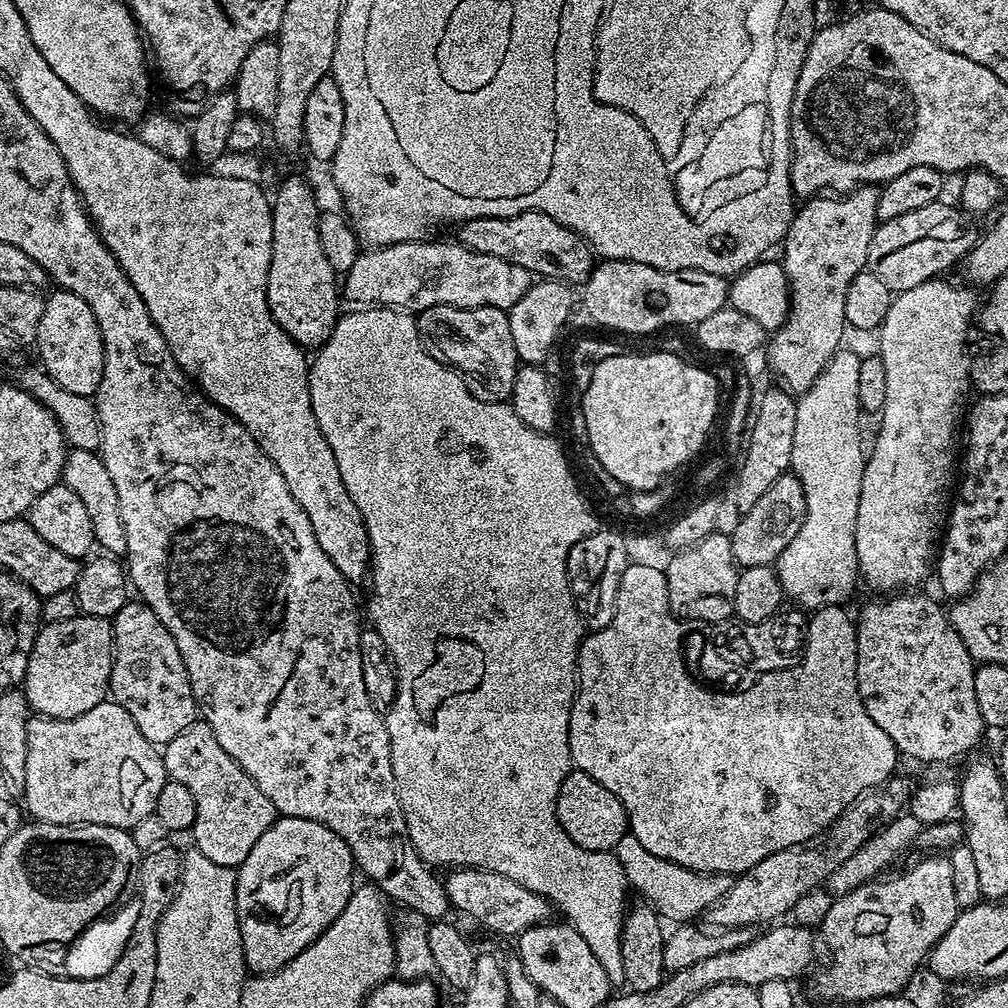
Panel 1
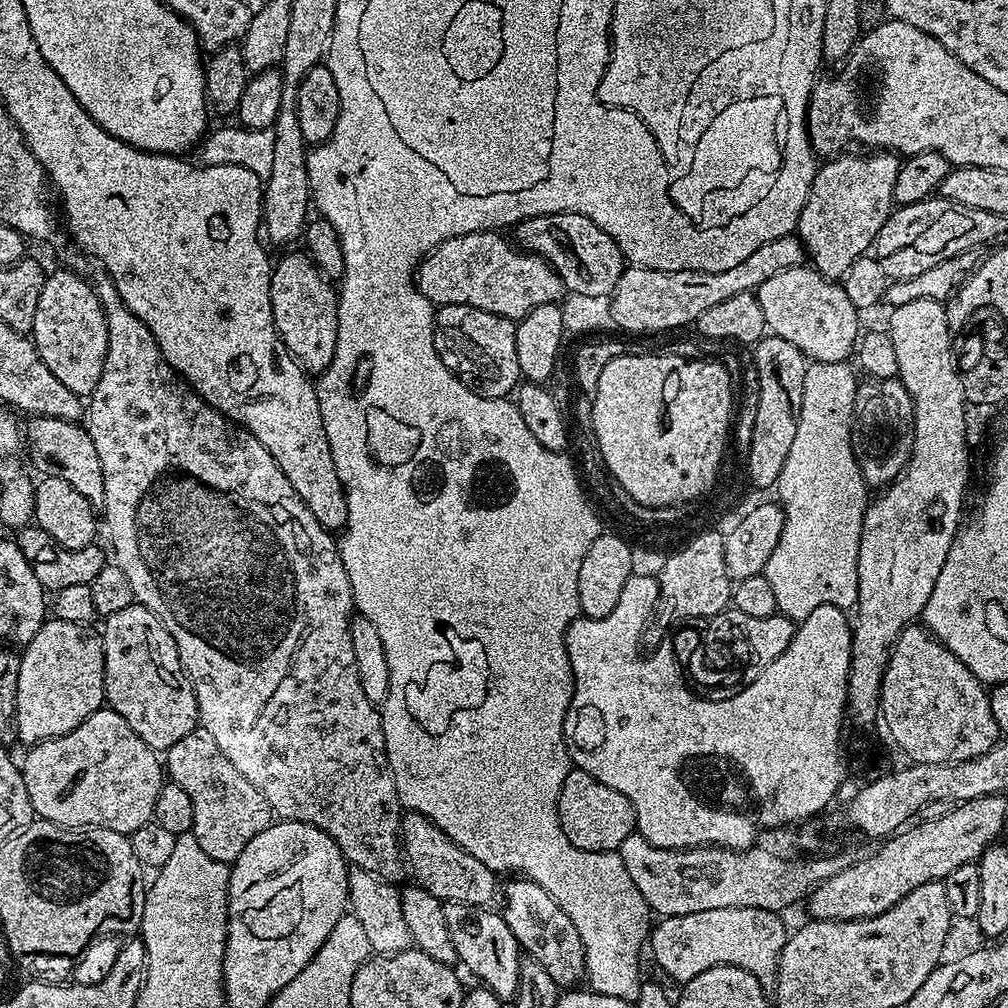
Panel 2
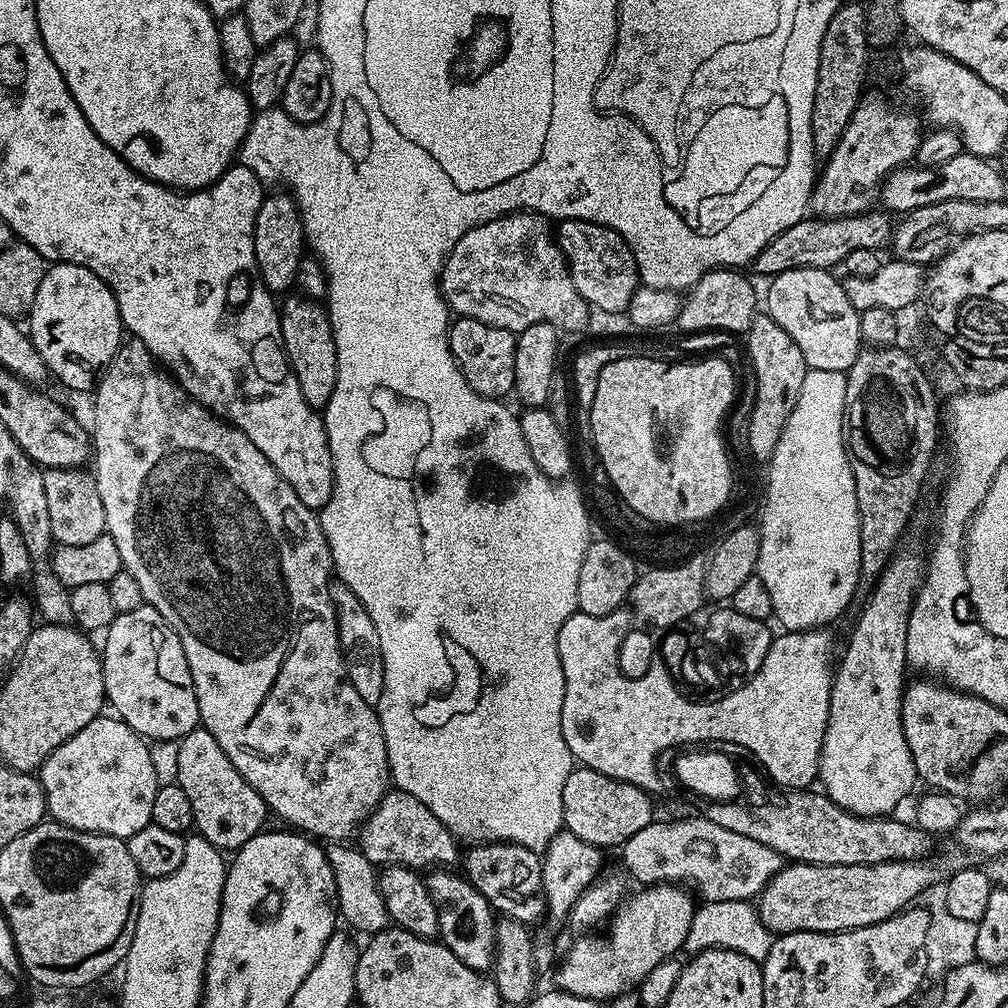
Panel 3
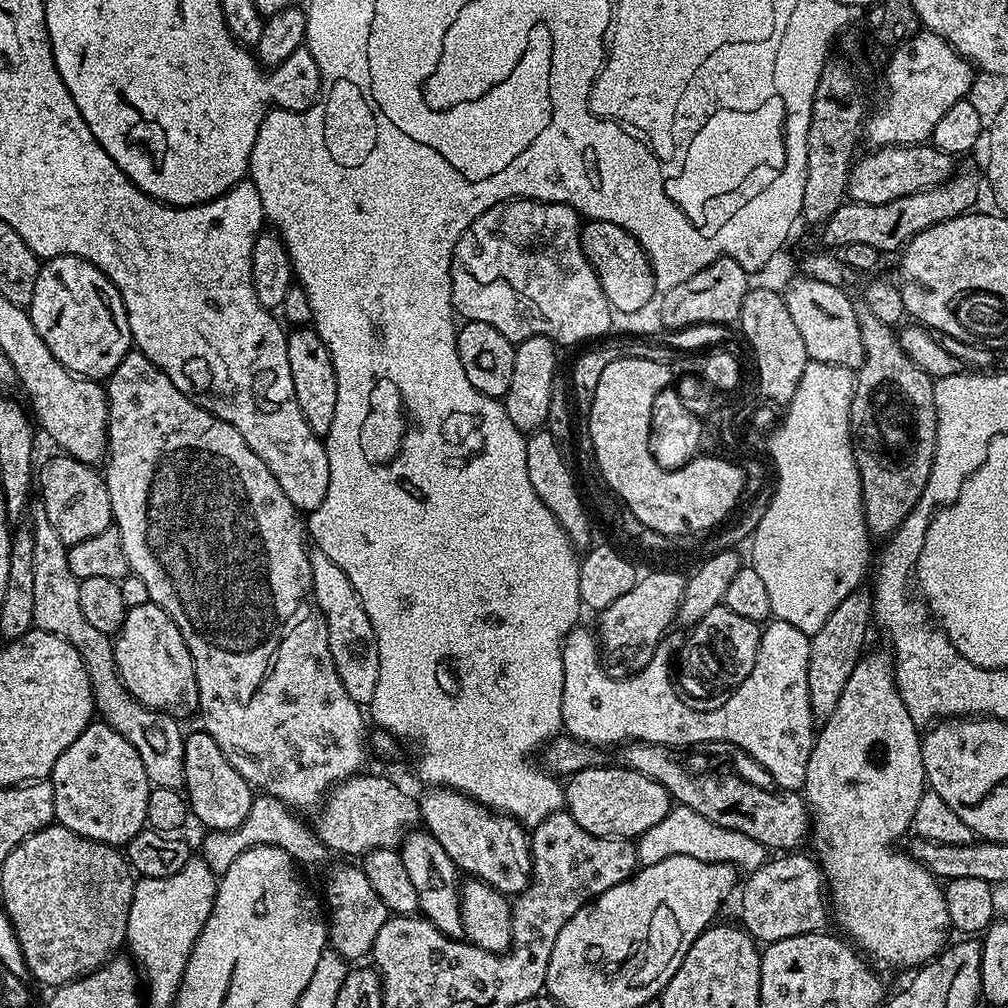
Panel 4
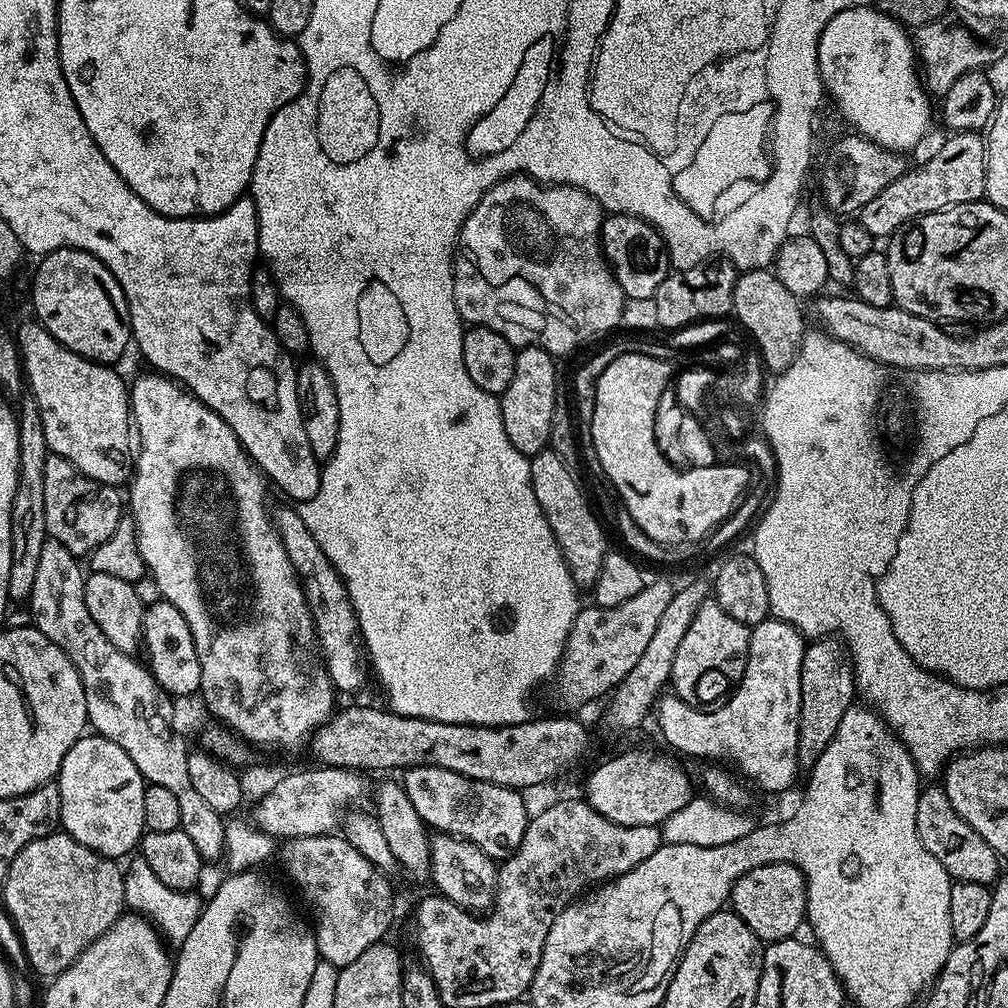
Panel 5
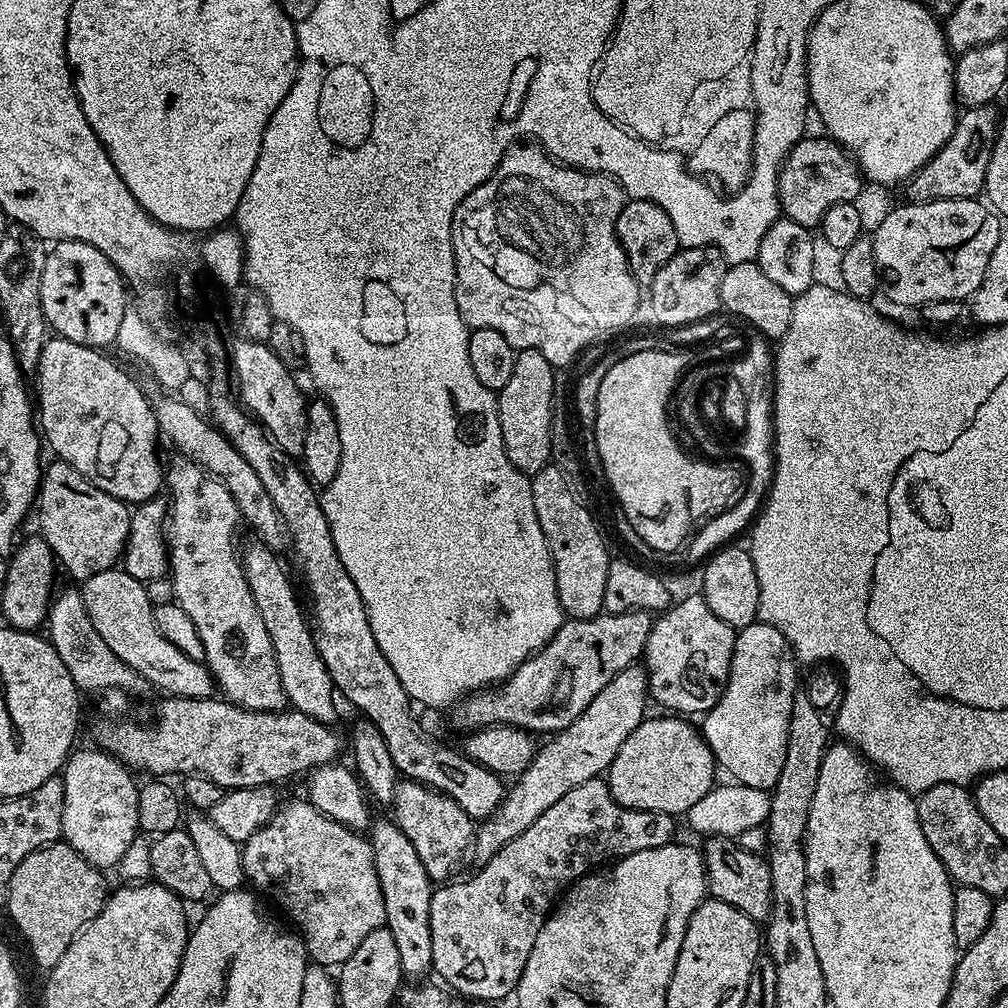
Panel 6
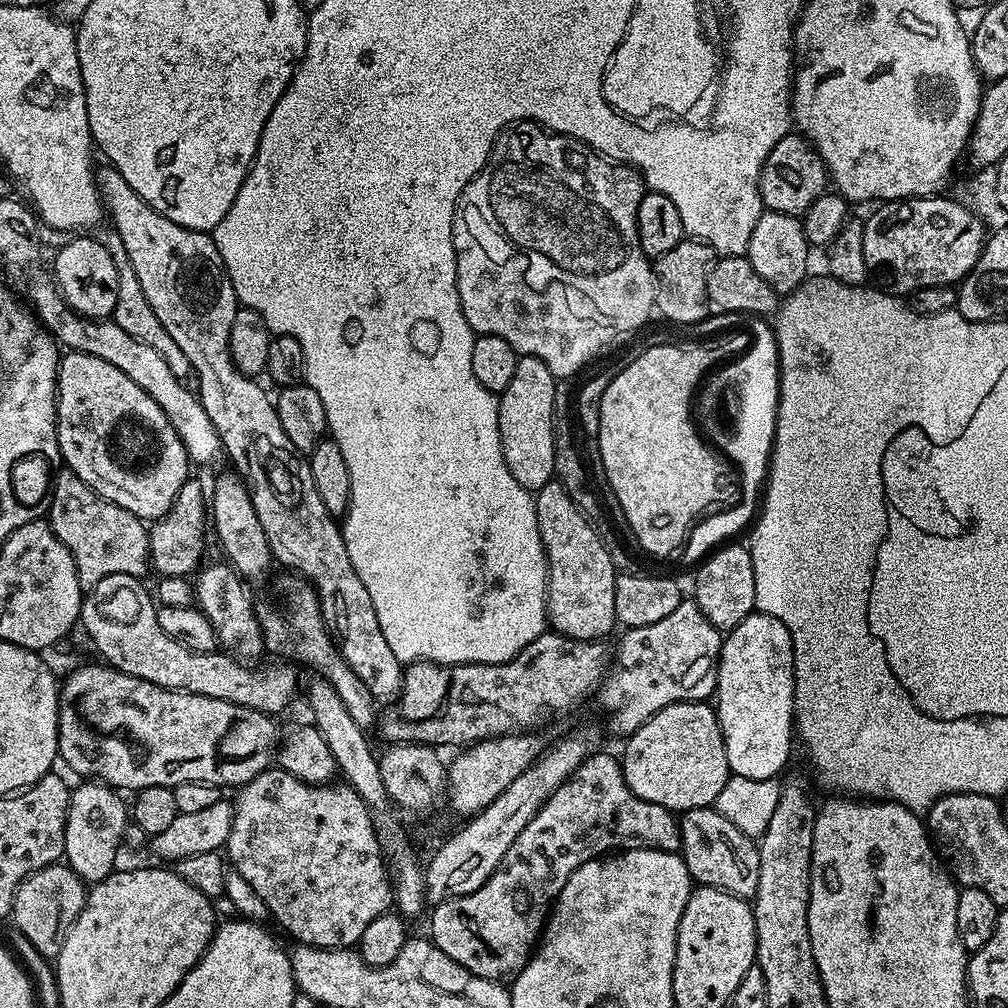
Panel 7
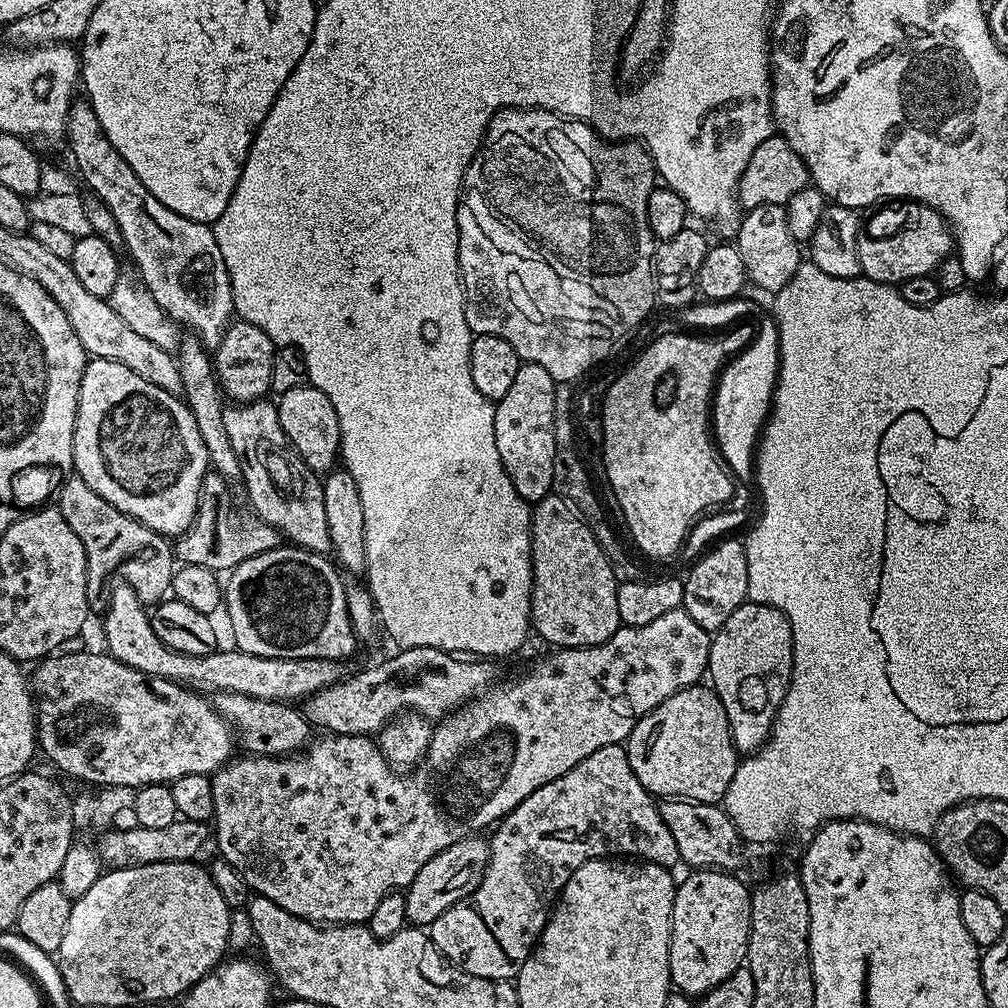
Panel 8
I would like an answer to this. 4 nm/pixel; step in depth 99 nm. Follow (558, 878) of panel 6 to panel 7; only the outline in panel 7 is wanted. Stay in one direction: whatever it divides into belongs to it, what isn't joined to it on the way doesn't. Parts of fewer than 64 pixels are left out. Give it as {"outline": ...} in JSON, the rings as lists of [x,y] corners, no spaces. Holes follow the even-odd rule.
{"outline":[[[598,750],[592,756],[588,756],[586,762],[582,762],[582,766],[578,766],[578,770],[574,770],[574,774],[566,782],[562,782],[562,786],[558,786],[558,790],[554,790],[554,794],[550,794],[550,798],[538,810],[538,814],[534,814],[534,818],[530,818],[530,822],[526,822],[526,828],[522,830],[522,834],[518,834],[518,838],[514,838],[514,846],[510,846],[510,850],[506,850],[506,858],[502,858],[502,862],[494,870],[494,874],[490,874],[490,878],[478,890],[474,890],[474,894],[466,894],[459,896],[453,900],[441,900],[438,906],[432,912],[432,933],[430,939],[442,950],[442,954],[446,954],[450,958],[454,958],[454,962],[458,962],[458,966],[462,966],[466,970],[470,970],[475,976],[481,976],[487,980],[503,981],[504,976],[507,978],[515,977],[516,973],[521,972],[526,966],[528,957],[532,955],[537,947],[540,934],[544,930],[544,925],[548,918],[548,913],[553,904],[556,902],[556,896],[562,890],[562,886],[566,886],[566,878],[570,878],[570,874],[574,874],[574,870],[578,870],[578,866],[582,866],[586,862],[597,859],[605,854],[615,853],[617,850],[627,850],[630,848],[649,848],[650,850],[662,850],[663,852],[680,851],[680,825],[677,817],[669,812],[667,808],[658,806],[654,802],[646,802],[642,798],[638,798],[630,790],[630,786],[626,786],[626,778],[624,770],[619,759],[616,760],[610,753],[605,750]]]}

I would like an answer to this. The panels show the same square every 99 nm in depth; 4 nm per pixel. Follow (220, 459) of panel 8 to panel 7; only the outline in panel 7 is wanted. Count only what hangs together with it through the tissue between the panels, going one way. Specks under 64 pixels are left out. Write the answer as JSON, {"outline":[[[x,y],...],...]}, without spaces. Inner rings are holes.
{"outline":[[[232,476],[218,477],[212,492],[210,488],[210,524],[211,527],[216,527],[216,540],[224,551],[223,559],[232,571],[245,582],[260,580],[267,574],[268,567],[273,567],[274,564],[270,542],[266,542],[266,530],[262,530],[258,514],[254,514],[247,484],[243,479]]]}

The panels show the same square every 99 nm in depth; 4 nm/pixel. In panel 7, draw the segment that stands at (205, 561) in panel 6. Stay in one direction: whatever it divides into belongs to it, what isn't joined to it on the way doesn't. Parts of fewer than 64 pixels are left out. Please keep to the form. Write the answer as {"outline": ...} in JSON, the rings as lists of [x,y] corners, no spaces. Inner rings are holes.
{"outline":[[[227,563],[212,564],[201,567],[194,576],[194,604],[204,612],[206,618],[216,631],[216,638],[221,649],[227,650],[231,655],[245,661],[256,662],[260,655],[265,655],[264,639],[260,633],[260,624],[256,621],[253,597],[248,597],[245,581],[241,580]]]}

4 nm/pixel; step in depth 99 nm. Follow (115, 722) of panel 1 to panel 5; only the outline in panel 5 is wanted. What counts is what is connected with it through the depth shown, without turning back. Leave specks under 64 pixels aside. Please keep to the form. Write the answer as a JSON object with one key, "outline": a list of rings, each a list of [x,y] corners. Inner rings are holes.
{"outline":[[[95,734],[81,736],[78,742],[74,742],[74,746],[70,746],[66,758],[62,758],[58,783],[62,798],[60,823],[63,831],[82,842],[82,846],[90,846],[90,850],[103,856],[121,858],[120,856],[127,857],[137,851],[140,837],[146,831],[142,818],[142,794],[146,781],[138,766],[130,762],[130,754],[126,754],[118,742],[110,742],[110,738]]]}

